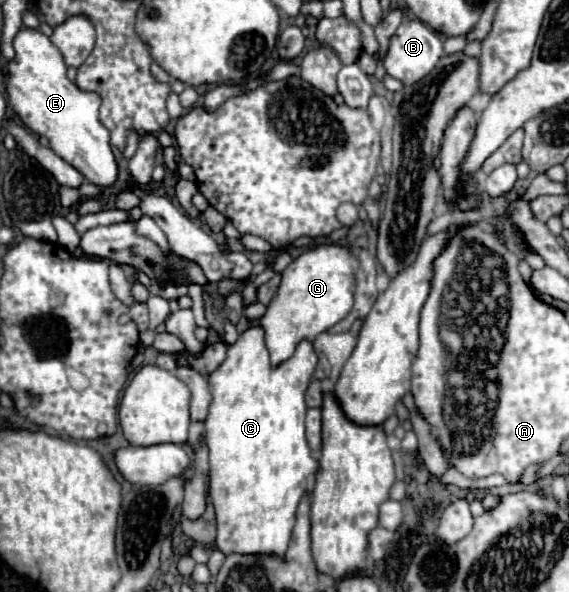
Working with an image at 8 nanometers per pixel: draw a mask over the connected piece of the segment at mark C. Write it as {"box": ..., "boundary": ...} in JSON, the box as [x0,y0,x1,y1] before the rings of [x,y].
{"box":[205,326,319,560],"boundary":[[[249,326],[241,336],[239,340],[229,346],[227,350],[227,358],[225,362],[213,372],[209,374],[209,388],[211,388],[211,406],[209,406],[209,414],[205,418],[205,440],[207,440],[207,446],[209,446],[209,466],[211,466],[211,472],[209,472],[209,478],[211,478],[211,486],[209,486],[209,496],[211,496],[211,502],[213,502],[213,508],[215,508],[215,516],[217,516],[217,538],[215,538],[215,548],[221,550],[223,554],[269,554],[269,556],[277,556],[283,560],[285,556],[285,550],[289,546],[289,538],[291,538],[291,530],[295,526],[295,514],[297,514],[297,506],[301,502],[301,498],[313,490],[313,480],[319,472],[319,462],[311,456],[311,448],[307,444],[307,438],[305,438],[305,414],[307,414],[307,406],[305,406],[305,390],[311,382],[311,376],[313,376],[313,370],[317,366],[317,354],[313,350],[313,344],[311,342],[301,342],[295,350],[295,354],[285,360],[277,370],[271,368],[269,364],[269,352],[265,348],[265,340],[263,340],[263,330],[259,326]]]}

